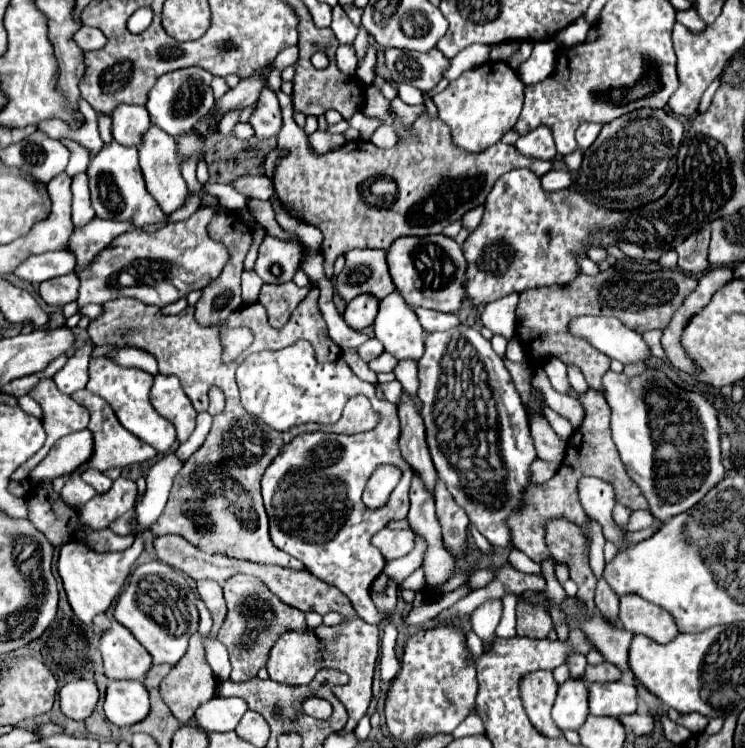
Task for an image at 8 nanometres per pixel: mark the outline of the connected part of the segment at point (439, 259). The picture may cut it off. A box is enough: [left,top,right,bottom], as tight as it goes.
[386,234,466,312]

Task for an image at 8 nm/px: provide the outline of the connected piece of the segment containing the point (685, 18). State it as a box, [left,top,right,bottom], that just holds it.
[676,8,706,30]

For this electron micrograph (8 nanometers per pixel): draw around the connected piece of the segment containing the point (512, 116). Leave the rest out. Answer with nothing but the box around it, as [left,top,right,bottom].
[432,62,524,152]

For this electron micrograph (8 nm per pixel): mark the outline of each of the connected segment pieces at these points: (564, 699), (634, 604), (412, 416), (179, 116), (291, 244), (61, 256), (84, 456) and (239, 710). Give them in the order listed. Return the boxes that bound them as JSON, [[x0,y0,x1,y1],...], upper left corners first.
[[552,680,588,730],[620,594,678,644],[398,392,436,496],[146,68,214,136],[254,236,302,284],[14,252,74,282],[30,430,92,480],[195,696,248,732]]

